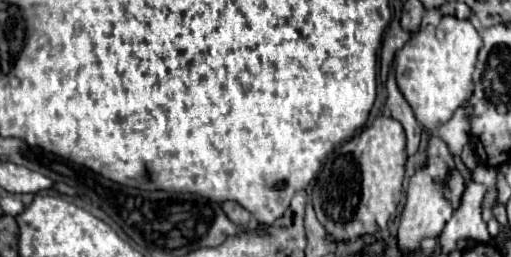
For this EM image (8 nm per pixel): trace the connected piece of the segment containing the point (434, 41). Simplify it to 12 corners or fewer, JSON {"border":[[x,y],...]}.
{"border":[[443,17],[395,53],[399,91],[435,131],[473,91],[481,37]]}

